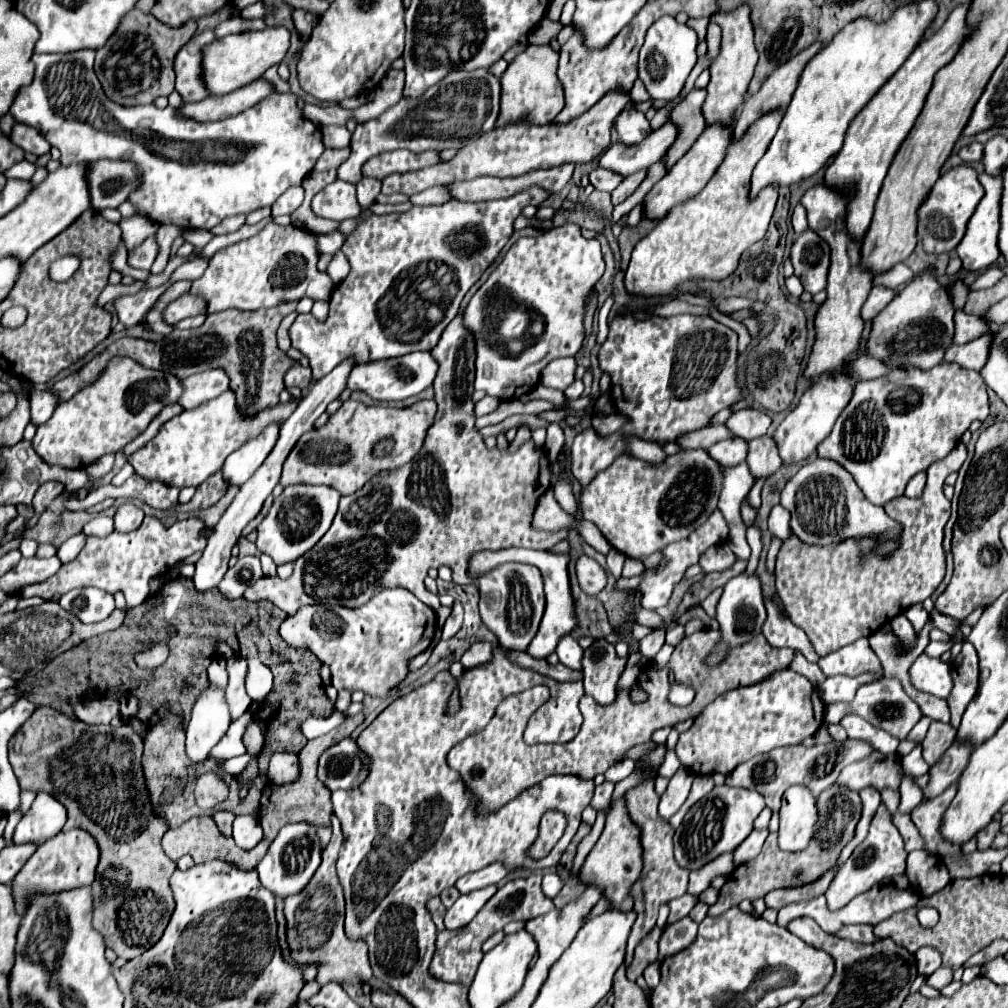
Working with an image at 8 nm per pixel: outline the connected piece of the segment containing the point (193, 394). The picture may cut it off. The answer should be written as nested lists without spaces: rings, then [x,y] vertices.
[[[210,369],[204,373],[196,373],[182,381],[184,393],[178,403],[184,409],[194,409],[206,401],[216,399],[228,389],[228,375],[222,369]]]

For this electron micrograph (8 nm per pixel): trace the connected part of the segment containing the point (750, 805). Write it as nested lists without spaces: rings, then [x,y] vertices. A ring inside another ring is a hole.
[[[728,785],[714,787],[696,801],[684,815],[674,833],[674,857],[682,869],[700,869],[722,853],[734,851],[754,829],[754,819],[764,809],[764,797],[750,789],[732,789]]]

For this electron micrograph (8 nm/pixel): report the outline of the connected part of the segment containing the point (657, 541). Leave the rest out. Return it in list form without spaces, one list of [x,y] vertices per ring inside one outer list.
[[[686,449],[678,455],[670,455],[668,461],[660,465],[648,465],[646,461],[640,461],[632,455],[618,457],[608,469],[594,477],[588,489],[582,489],[580,503],[584,519],[592,521],[616,551],[624,553],[626,557],[642,557],[658,553],[664,545],[680,541],[688,537],[694,529],[698,529],[698,525],[708,519],[712,509],[716,509],[720,491],[720,465],[716,465],[716,461],[712,461],[712,457],[708,457],[708,453],[702,449]]]

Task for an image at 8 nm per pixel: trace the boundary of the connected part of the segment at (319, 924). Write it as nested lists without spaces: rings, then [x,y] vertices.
[[[332,815],[332,839],[322,851],[322,863],[316,869],[310,883],[300,891],[300,895],[284,897],[284,917],[286,917],[286,939],[290,947],[290,961],[298,965],[316,965],[316,983],[324,987],[330,981],[344,985],[366,985],[372,979],[372,969],[368,963],[368,949],[362,941],[350,941],[344,935],[344,895],[336,875],[336,859],[342,847],[340,821]]]

